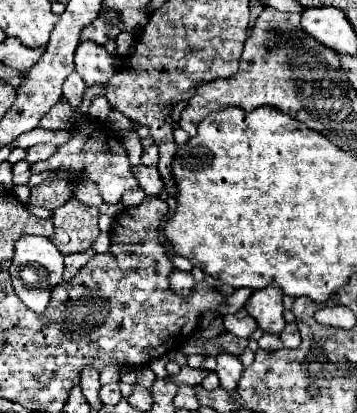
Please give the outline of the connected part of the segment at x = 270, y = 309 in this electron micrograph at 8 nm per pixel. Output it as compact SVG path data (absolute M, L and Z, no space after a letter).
M267 286L263 290L255 290L245 310L257 320L259 328L269 334L281 334L285 326L283 318L283 292L279 286Z

